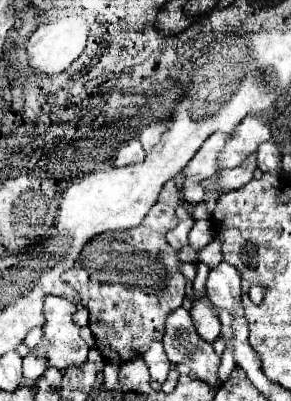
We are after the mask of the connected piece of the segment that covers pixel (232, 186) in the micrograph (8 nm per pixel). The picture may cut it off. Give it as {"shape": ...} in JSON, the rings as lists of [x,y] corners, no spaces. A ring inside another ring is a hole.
{"shape":[[[250,154],[238,168],[232,168],[232,170],[224,170],[220,174],[220,182],[214,190],[214,194],[224,194],[228,190],[236,190],[236,188],[242,188],[244,184],[248,184],[252,180],[252,174],[256,170],[256,154]]]}

